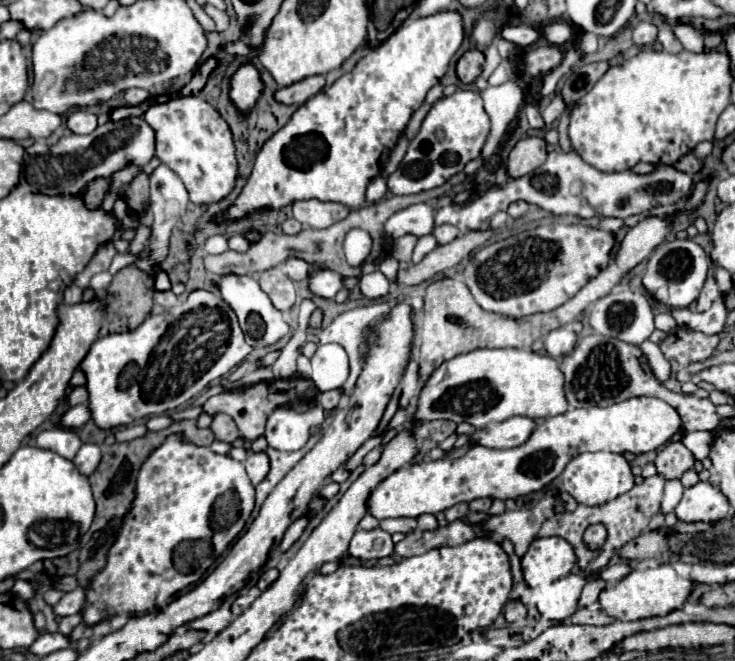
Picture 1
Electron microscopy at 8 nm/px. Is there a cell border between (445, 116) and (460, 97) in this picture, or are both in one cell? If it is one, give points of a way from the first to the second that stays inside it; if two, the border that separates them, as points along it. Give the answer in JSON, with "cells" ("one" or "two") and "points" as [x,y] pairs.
{"cells":"one","points":[[455,109]]}

